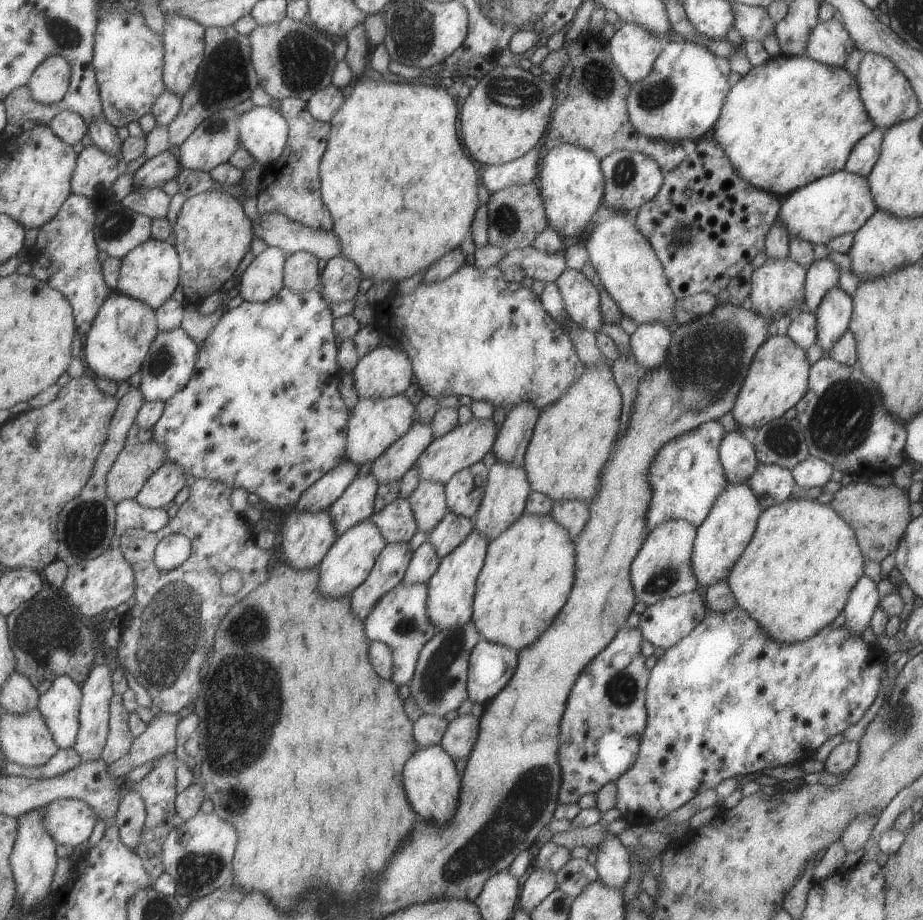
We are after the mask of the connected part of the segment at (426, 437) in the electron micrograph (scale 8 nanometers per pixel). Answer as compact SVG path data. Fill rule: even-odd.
M413 422L400 439L390 444L370 462L370 473L378 486L398 481L414 466L419 454L432 440L430 424Z

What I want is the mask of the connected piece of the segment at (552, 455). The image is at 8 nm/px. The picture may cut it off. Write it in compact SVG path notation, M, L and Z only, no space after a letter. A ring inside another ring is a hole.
M584 366L582 375L554 403L543 407L534 424L522 469L526 472L531 491L548 496L553 501L583 501L589 504L599 490L599 476L612 454L612 446L621 427L622 402L610 367Z

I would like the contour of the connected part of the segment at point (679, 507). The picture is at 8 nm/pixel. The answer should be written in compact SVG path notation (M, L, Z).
M715 419L683 431L659 448L647 469L651 498L645 512L645 532L666 520L684 520L695 528L705 520L716 498L728 485L718 459L718 446L725 435L723 426Z

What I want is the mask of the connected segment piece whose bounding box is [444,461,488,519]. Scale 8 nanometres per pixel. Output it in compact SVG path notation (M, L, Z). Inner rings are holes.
M481 461L456 472L444 484L446 507L453 514L473 519L482 497L471 498L469 492L475 488L475 476L486 480L488 470Z

